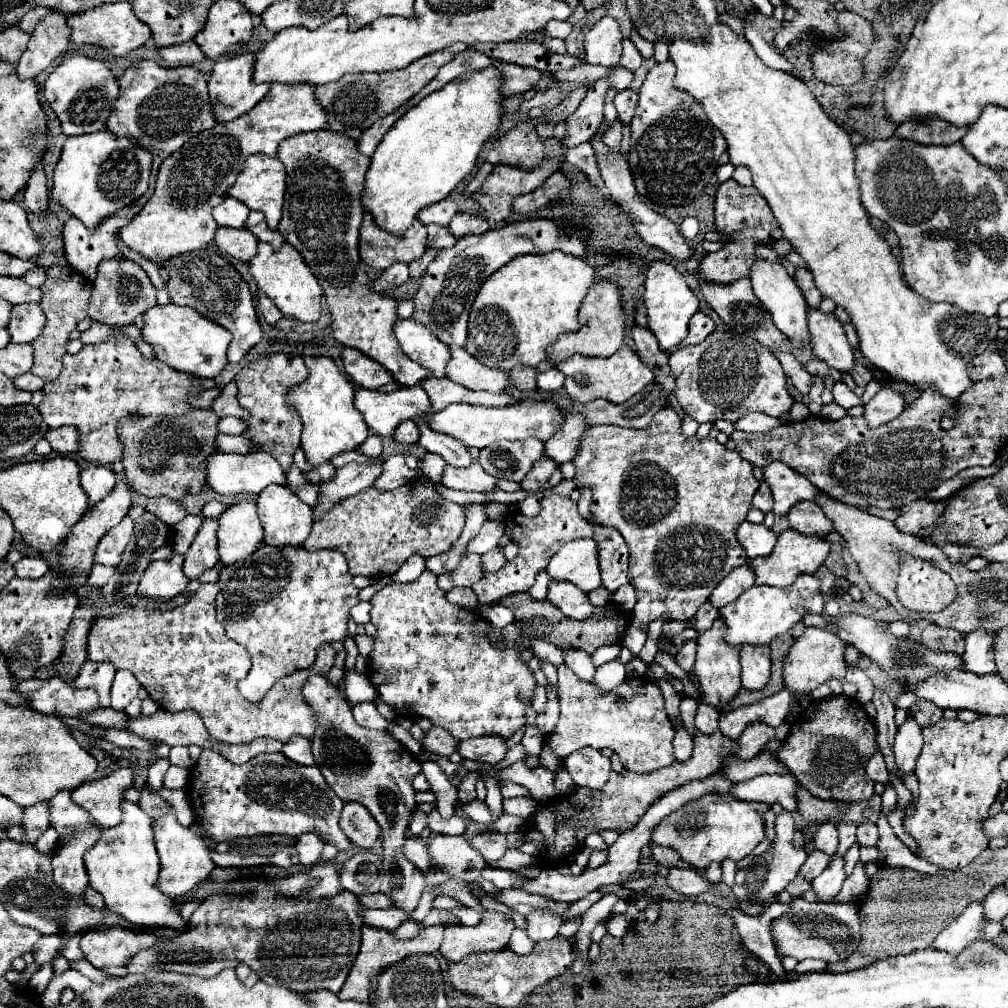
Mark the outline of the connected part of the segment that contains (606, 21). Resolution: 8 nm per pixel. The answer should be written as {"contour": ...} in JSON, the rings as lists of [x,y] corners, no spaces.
{"contour":[[[605,16],[593,24],[593,28],[585,36],[585,58],[589,64],[601,66],[617,66],[621,58],[621,32],[615,18]]]}

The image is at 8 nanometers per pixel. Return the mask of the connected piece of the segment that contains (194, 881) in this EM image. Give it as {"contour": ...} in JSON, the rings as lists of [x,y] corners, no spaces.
{"contour":[[[169,806],[165,816],[155,820],[153,828],[155,828],[157,854],[159,854],[159,862],[161,862],[161,872],[159,872],[157,888],[165,896],[169,896],[171,900],[179,900],[185,894],[189,894],[199,882],[209,878],[211,870],[215,868],[215,864],[209,858],[211,850],[209,850],[209,846],[205,844],[205,840],[197,832],[193,832],[193,830],[189,830],[189,828],[185,828],[185,826],[181,826],[177,822],[175,810],[171,806]]]}

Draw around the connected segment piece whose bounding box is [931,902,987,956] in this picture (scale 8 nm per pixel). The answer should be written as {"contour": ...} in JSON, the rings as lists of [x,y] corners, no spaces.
{"contour":[[[973,902],[971,906],[967,906],[967,910],[955,922],[951,922],[933,940],[931,948],[959,956],[971,942],[975,942],[979,938],[979,934],[985,926],[987,926],[987,922],[983,922],[983,902]]]}

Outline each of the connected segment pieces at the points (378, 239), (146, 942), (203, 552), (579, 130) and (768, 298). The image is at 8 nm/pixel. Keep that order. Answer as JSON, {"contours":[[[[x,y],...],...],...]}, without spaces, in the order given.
{"contours":[[[[365,212],[359,234],[359,256],[367,266],[375,270],[385,270],[395,262],[411,264],[413,260],[423,256],[425,242],[427,242],[427,230],[417,220],[405,230],[405,236],[403,234],[393,236],[381,230],[373,222],[371,214]]],[[[93,928],[81,938],[81,950],[85,958],[99,970],[115,970],[129,964],[129,958],[139,950],[153,948],[157,936],[149,930],[117,928]]],[[[205,518],[197,538],[193,540],[193,546],[185,554],[183,572],[189,580],[197,580],[205,570],[215,568],[219,564],[219,554],[215,546],[215,530],[217,530],[217,520]]],[[[597,80],[595,86],[581,100],[579,108],[565,120],[565,124],[567,124],[567,132],[563,138],[565,150],[579,146],[593,136],[595,128],[603,120],[603,100],[605,100],[607,90],[609,90],[609,82]]],[[[757,260],[755,266],[751,268],[751,282],[753,282],[755,296],[761,300],[765,310],[771,314],[771,320],[789,338],[789,342],[795,348],[809,346],[811,344],[811,336],[809,336],[809,328],[807,328],[809,306],[807,306],[799,286],[795,286],[795,280],[783,268],[783,264],[769,262],[769,260]]]]}

